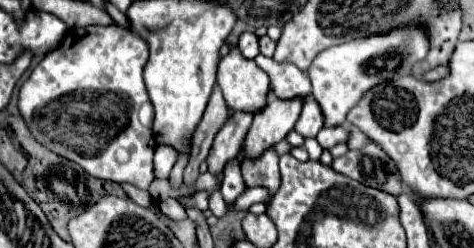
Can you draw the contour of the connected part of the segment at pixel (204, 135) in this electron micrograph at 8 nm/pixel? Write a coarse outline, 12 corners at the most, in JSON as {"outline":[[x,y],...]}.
{"outline":[[216,85],[192,139],[184,183],[192,185],[208,157],[214,137],[228,119],[228,107]]}

